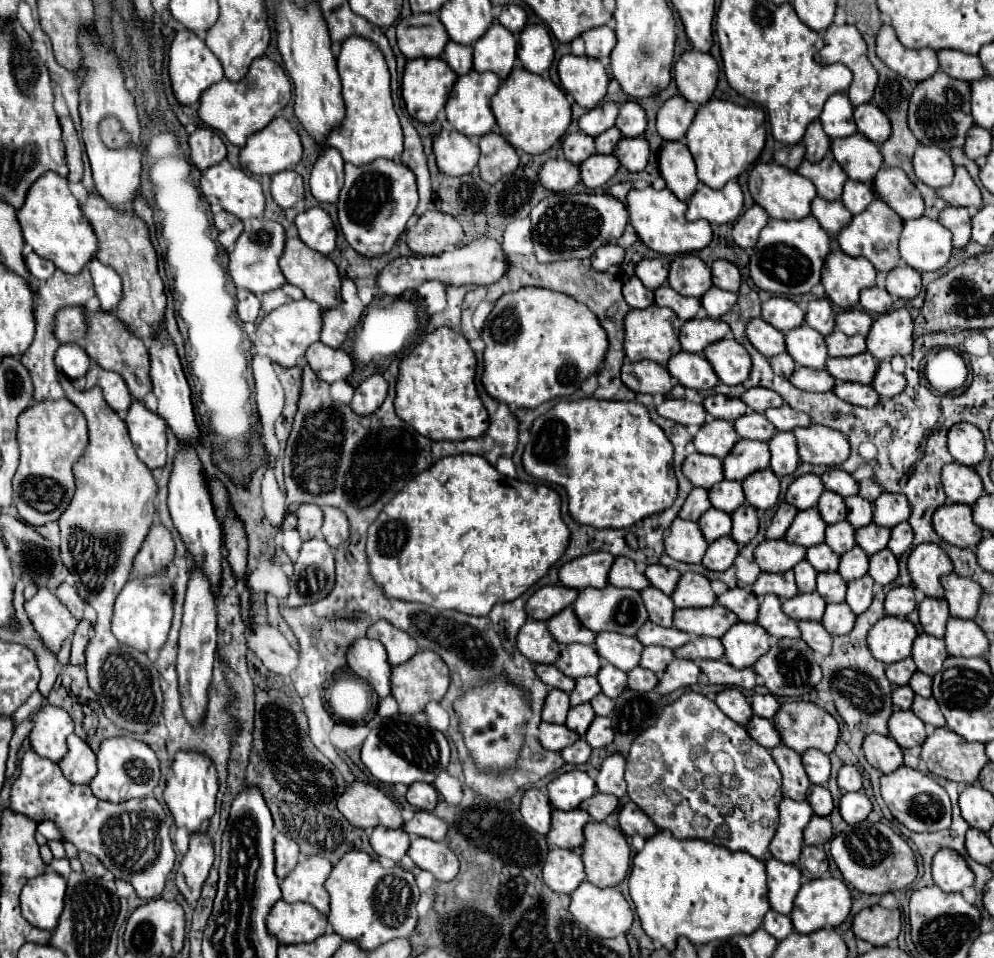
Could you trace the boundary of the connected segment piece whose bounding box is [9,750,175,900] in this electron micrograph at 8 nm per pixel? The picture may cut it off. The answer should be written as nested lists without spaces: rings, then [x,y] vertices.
[[[33,750],[25,752],[19,768],[19,778],[11,784],[9,810],[23,814],[37,824],[43,820],[55,822],[65,840],[75,844],[75,848],[81,852],[95,854],[105,868],[115,874],[115,878],[129,880],[139,898],[153,900],[161,896],[163,886],[173,870],[175,852],[169,838],[169,816],[153,796],[127,800],[119,806],[99,802],[91,794],[89,786],[71,784],[55,762],[35,754]]]

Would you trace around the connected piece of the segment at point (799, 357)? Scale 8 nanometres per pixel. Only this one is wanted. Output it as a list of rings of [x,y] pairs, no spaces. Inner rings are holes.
[[[807,324],[789,330],[789,334],[785,336],[785,344],[789,356],[795,360],[797,366],[807,366],[815,370],[825,368],[829,354],[827,354],[825,338],[817,330],[811,330]]]

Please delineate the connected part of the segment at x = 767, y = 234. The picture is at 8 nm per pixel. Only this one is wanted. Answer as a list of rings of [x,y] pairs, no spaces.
[[[811,216],[803,220],[769,220],[751,252],[751,280],[757,288],[777,296],[807,294],[819,282],[821,266],[831,250],[831,236]]]

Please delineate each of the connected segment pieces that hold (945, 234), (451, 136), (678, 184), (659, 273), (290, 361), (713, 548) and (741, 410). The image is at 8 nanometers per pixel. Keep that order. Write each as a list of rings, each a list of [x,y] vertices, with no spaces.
[[[921,216],[903,224],[899,254],[917,272],[941,270],[951,258],[951,250],[951,232],[937,220]]]
[[[441,130],[433,140],[437,166],[447,176],[463,176],[473,172],[479,160],[479,146],[457,130]]]
[[[667,142],[659,154],[659,172],[667,182],[667,188],[683,202],[697,190],[695,162],[689,148],[683,142]]]
[[[665,258],[641,260],[641,262],[635,266],[635,274],[639,276],[639,280],[641,280],[649,290],[657,290],[659,286],[663,286],[663,284],[667,282],[669,260],[665,260]]]
[[[303,298],[299,302],[291,302],[287,306],[275,308],[259,322],[257,332],[255,332],[255,348],[259,354],[267,356],[271,362],[283,368],[293,368],[305,358],[307,348],[319,342],[321,328],[323,328],[323,312],[319,304]]]
[[[725,536],[709,544],[707,554],[703,558],[703,566],[709,570],[727,570],[739,554],[739,546],[733,542],[733,538]]]
[[[723,394],[707,396],[703,400],[703,406],[713,418],[721,418],[721,420],[729,420],[729,422],[735,422],[737,418],[747,414],[747,406],[739,398],[729,398]]]

